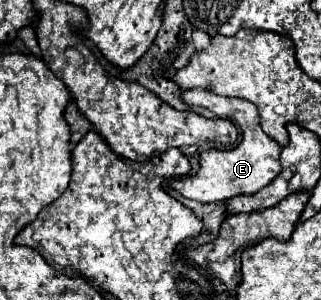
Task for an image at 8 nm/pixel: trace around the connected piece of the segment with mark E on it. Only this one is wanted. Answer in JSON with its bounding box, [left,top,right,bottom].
[170,88,282,202]

